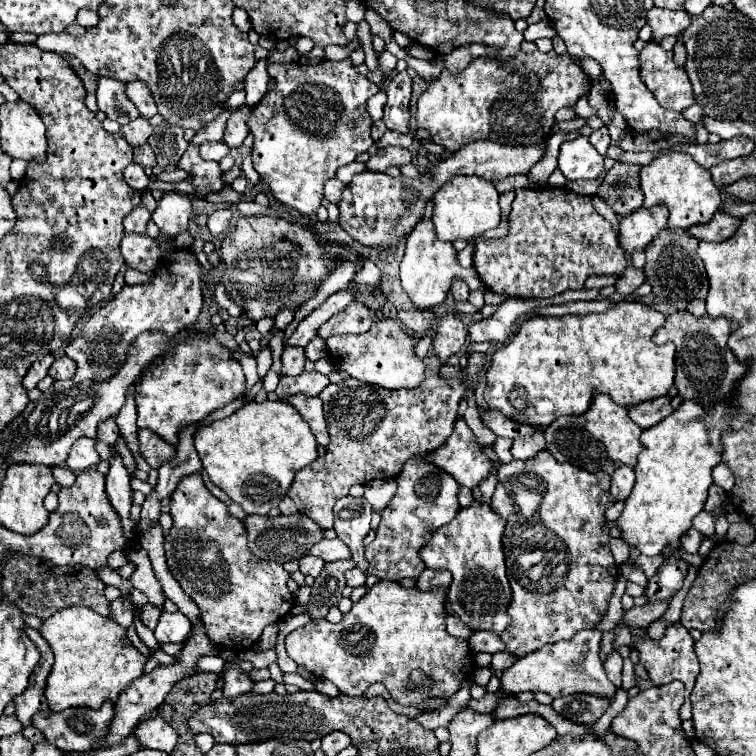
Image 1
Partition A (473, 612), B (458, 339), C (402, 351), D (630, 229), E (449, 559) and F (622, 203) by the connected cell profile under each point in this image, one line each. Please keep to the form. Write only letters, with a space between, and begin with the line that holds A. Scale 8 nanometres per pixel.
A E
B
C
D
F

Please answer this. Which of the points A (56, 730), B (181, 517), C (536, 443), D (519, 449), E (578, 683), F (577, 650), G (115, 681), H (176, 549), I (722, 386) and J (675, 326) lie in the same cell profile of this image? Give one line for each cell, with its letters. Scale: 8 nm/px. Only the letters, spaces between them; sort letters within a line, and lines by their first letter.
A
B H
C D
E F
G
I J

